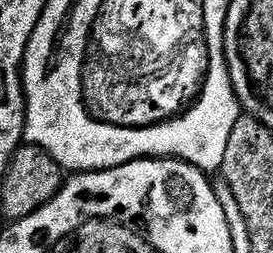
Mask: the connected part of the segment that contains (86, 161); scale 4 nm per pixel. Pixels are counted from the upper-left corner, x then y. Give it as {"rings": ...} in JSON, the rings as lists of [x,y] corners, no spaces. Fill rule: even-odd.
{"rings":[[[217,71],[205,75],[207,85],[203,101],[191,105],[187,117],[179,117],[175,125],[155,125],[155,129],[123,129],[111,121],[99,120],[87,124],[87,141],[55,141],[51,158],[64,171],[77,173],[98,173],[100,169],[116,169],[131,161],[144,159],[178,159],[204,171],[222,170],[225,153],[233,127],[240,119],[239,101],[231,84],[230,74],[222,76]],[[71,169],[71,170],[70,170]]]}

